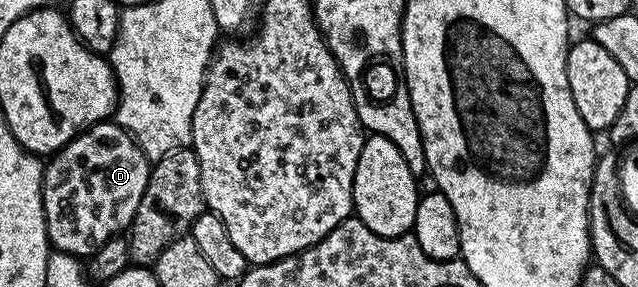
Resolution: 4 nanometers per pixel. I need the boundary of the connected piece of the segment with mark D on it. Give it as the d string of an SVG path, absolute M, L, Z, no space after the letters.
M100 123L78 133L64 149L53 154L43 171L43 210L48 242L60 253L87 259L109 239L130 230L141 195L145 195L145 183L149 183L151 166L152 162L147 160L141 147L120 125Z

